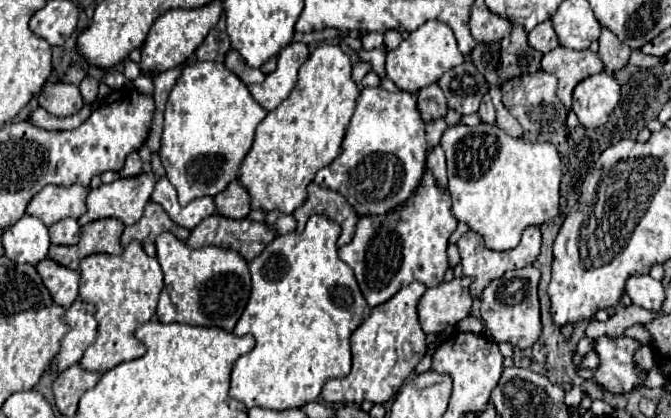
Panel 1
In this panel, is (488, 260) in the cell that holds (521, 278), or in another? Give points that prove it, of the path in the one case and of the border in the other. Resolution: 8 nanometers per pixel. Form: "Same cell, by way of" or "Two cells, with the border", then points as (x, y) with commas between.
Two cells, with the border (479, 299), (483, 289), (493, 279), (501, 277), (507, 271), (535, 264)

